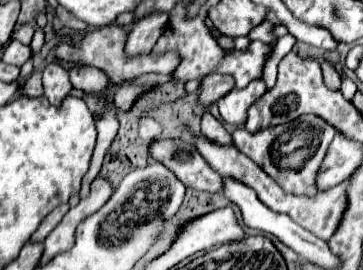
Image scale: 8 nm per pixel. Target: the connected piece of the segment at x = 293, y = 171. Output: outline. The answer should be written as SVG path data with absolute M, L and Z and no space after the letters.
M302 115L300 119L292 121L292 125L284 123L266 127L256 133L248 133L246 127L236 127L232 133L232 141L290 195L316 195L312 179L316 179L316 171L320 169L328 143L334 139L334 135L336 129L330 123L324 123L324 119L320 119L318 115Z

